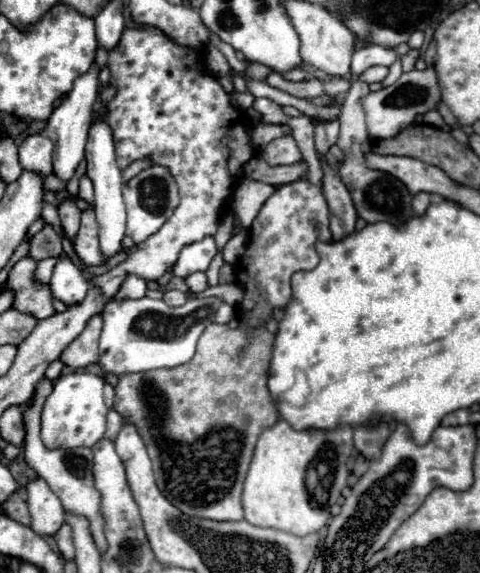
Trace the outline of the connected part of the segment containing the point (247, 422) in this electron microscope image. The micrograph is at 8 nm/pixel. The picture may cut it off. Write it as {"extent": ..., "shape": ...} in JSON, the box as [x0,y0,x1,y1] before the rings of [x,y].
{"extent":[114,323,278,521],"shape":[[[212,323],[210,327],[206,327],[206,331],[200,337],[198,349],[194,359],[190,359],[190,363],[184,363],[182,367],[174,367],[174,369],[154,369],[154,371],[144,371],[144,373],[134,373],[134,375],[120,375],[116,389],[116,399],[114,399],[114,409],[126,417],[128,421],[132,421],[140,431],[142,431],[142,439],[148,447],[148,455],[154,463],[154,477],[156,477],[156,485],[162,491],[162,495],[174,505],[178,507],[184,515],[188,517],[200,517],[200,519],[212,519],[212,521],[240,521],[242,519],[242,503],[240,503],[240,495],[242,495],[242,483],[252,459],[252,451],[256,445],[256,439],[260,435],[260,431],[264,427],[270,427],[278,421],[278,405],[274,403],[272,395],[268,393],[266,387],[266,371],[268,365],[272,361],[272,347],[274,347],[274,335],[268,329],[258,329],[258,331],[246,331],[242,327],[230,329],[228,325],[218,325]]]}

